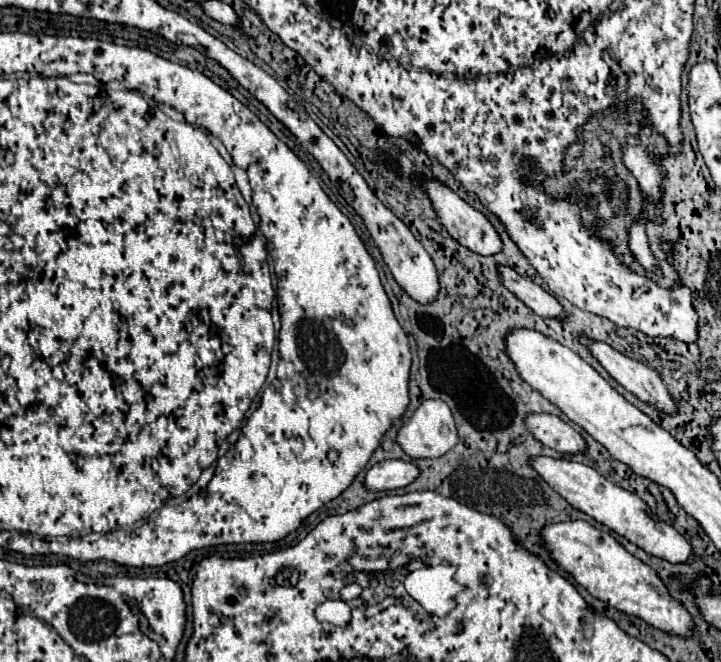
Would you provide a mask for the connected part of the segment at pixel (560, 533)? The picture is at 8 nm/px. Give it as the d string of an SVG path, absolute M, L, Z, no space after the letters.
M564 522L544 528L544 542L552 558L562 570L572 574L578 584L582 584L592 596L604 600L608 606L642 618L650 626L680 638L690 638L694 634L694 620L686 606L676 600L654 568L632 556L622 544L618 544L608 532L590 526L588 522Z

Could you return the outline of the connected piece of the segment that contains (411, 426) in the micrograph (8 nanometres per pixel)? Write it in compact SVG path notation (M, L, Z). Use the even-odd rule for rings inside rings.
M424 400L398 430L398 444L412 458L438 458L458 444L458 432L448 404Z

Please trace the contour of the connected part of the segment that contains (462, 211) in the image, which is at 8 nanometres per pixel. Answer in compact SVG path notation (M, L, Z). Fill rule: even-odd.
M424 182L424 188L426 188L426 192L434 204L434 210L438 214L440 222L446 226L448 234L456 242L460 242L462 246L466 246L468 250L472 250L480 256L494 256L496 252L502 252L502 240L500 240L496 228L488 222L488 218L482 212L474 210L470 204L466 204L460 196L456 196L450 188L446 188L440 182Z

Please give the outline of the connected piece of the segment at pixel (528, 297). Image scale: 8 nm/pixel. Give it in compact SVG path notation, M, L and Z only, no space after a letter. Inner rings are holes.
M500 266L498 268L504 286L516 296L520 298L530 310L534 310L538 316L542 318L556 318L556 320L564 320L566 312L562 308L562 304L544 288L540 288L538 284L534 284L528 278L522 278L520 274L516 274L512 268Z

